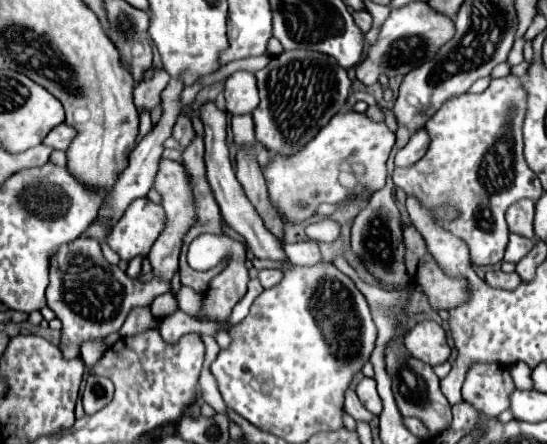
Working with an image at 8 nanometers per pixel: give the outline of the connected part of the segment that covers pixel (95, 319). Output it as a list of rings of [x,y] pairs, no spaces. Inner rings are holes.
[[[81,235],[69,245],[61,245],[57,253],[49,259],[49,287],[47,287],[47,307],[55,311],[57,319],[63,323],[61,353],[63,357],[75,359],[79,347],[95,337],[105,337],[119,331],[127,313],[137,305],[151,305],[153,297],[171,291],[171,281],[163,277],[153,277],[147,283],[131,279],[119,265],[105,261],[99,241],[89,241]]]

